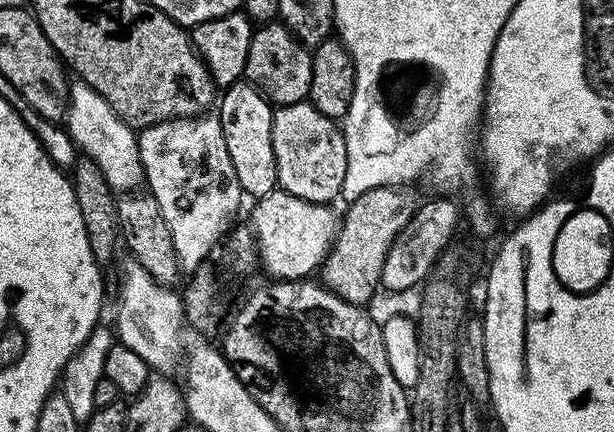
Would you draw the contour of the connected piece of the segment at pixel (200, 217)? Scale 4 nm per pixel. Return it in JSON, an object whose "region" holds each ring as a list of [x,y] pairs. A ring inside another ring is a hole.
{"region":[[[207,117],[178,119],[179,134],[174,130],[174,125],[160,124],[140,133],[137,138],[146,189],[157,200],[161,216],[165,216],[169,224],[169,236],[173,236],[175,256],[179,259],[180,267],[187,272],[195,271],[198,266],[208,261],[207,253],[218,242],[220,245],[224,241],[225,235],[236,221],[234,218],[239,205],[245,201],[244,192],[237,180],[237,172],[233,172],[233,160],[229,160],[229,152],[225,148],[225,136],[218,117]]]}

